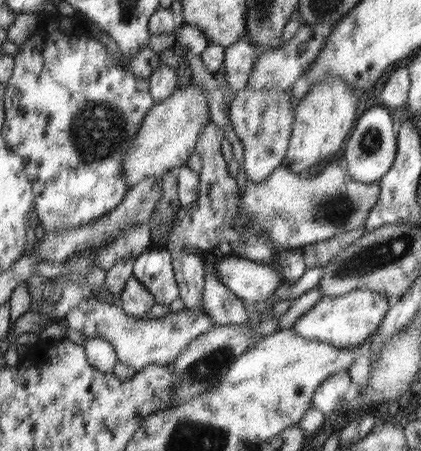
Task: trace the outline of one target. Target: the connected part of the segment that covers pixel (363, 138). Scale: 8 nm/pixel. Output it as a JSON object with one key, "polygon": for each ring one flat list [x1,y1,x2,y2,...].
{"polygon":[[379,104,369,112,361,113,345,145,343,161,353,180,371,184,380,182,394,168,397,152,398,129,395,128,393,112]]}

